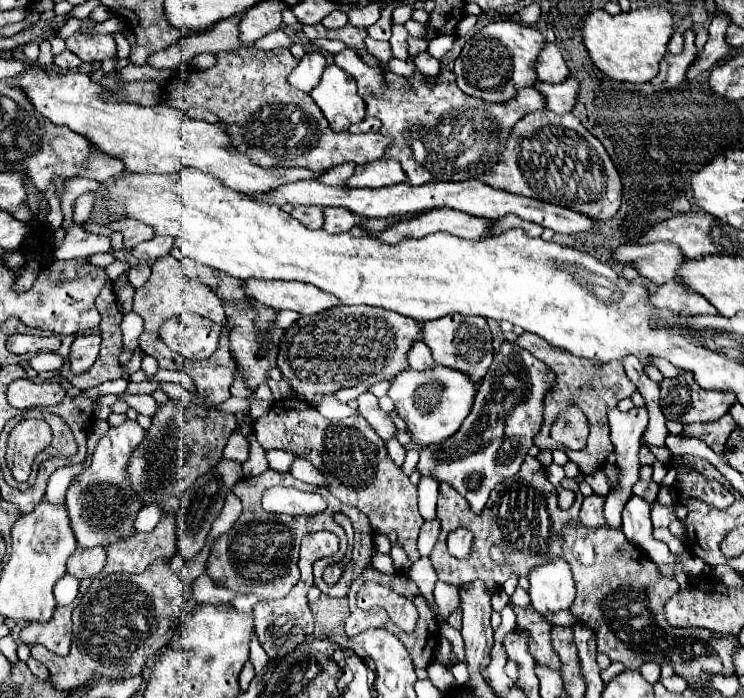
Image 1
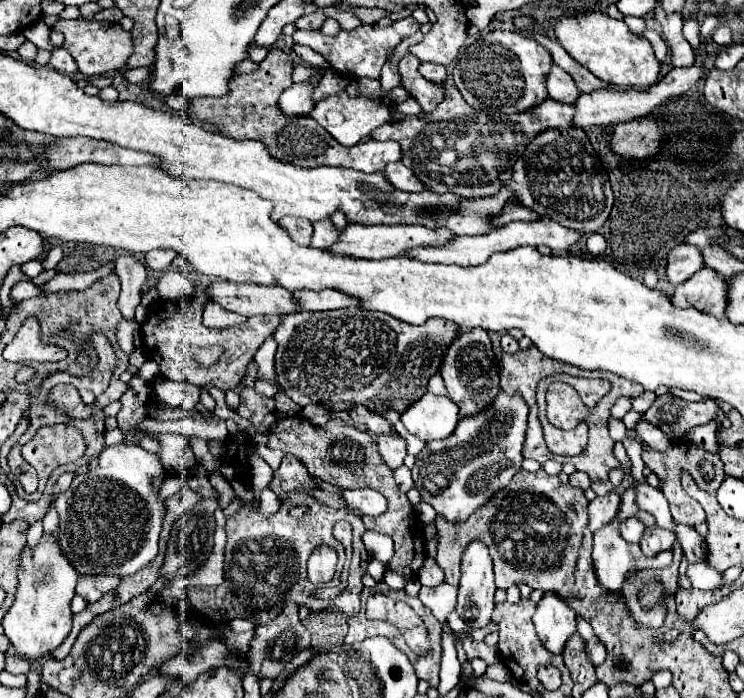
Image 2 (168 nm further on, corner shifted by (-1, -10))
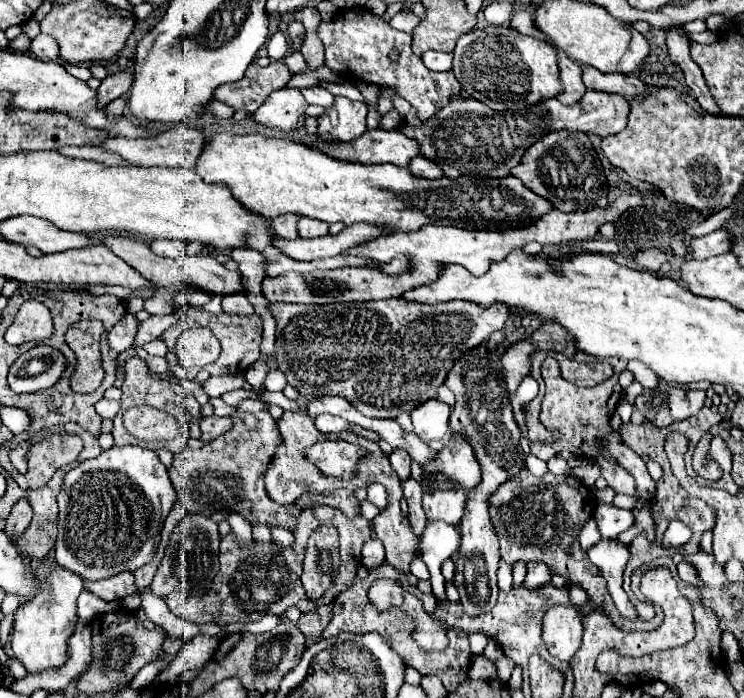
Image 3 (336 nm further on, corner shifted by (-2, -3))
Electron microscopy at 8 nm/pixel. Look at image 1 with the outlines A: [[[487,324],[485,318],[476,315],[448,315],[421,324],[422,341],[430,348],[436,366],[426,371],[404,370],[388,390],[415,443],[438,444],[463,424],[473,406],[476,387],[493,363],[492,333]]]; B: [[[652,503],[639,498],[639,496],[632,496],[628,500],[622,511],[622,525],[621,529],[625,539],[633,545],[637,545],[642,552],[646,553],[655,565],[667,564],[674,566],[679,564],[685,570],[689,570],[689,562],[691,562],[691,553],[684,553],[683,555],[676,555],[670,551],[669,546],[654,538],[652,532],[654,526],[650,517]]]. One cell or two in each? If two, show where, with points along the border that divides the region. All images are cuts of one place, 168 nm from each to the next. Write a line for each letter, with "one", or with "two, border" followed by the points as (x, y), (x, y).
A: two, border (436, 365), (439, 364), (460, 371), (476, 386)
B: one

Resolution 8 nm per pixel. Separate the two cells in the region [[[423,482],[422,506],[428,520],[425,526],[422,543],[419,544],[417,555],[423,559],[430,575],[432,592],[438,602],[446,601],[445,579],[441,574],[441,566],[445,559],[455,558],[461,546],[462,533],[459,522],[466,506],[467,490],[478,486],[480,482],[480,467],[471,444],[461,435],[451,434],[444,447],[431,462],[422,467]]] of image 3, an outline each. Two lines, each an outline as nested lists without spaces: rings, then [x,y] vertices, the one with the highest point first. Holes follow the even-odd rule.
[[[451,434],[431,462],[422,467],[422,506],[428,521],[458,525],[466,506],[467,490],[478,486],[480,467],[471,444],[461,435]]]
[[[428,521],[417,555],[423,559],[430,575],[432,592],[438,602],[446,601],[445,579],[441,566],[445,559],[455,558],[461,546],[462,533],[458,525]]]

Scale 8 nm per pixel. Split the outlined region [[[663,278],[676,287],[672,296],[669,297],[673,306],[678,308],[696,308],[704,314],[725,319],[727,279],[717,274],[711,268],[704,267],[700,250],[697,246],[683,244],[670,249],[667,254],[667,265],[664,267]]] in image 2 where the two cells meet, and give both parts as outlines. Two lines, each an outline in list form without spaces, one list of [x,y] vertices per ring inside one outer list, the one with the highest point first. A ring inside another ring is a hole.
[[[680,243],[668,251],[667,265],[663,269],[666,274],[663,274],[663,278],[676,287],[682,285],[703,267],[704,263],[698,247]]]
[[[703,267],[698,272],[686,280],[682,285],[676,286],[676,290],[669,297],[673,306],[678,308],[696,308],[704,314],[715,316],[719,319],[725,319],[726,309],[726,290],[728,287],[727,279],[717,274],[711,268]]]

